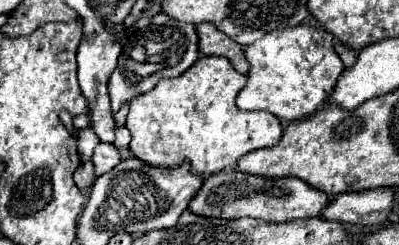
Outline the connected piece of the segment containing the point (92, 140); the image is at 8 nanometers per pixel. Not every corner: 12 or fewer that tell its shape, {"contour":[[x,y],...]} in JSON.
{"contour":[[88,126],[77,132],[77,148],[83,162],[91,160],[96,135]]}

